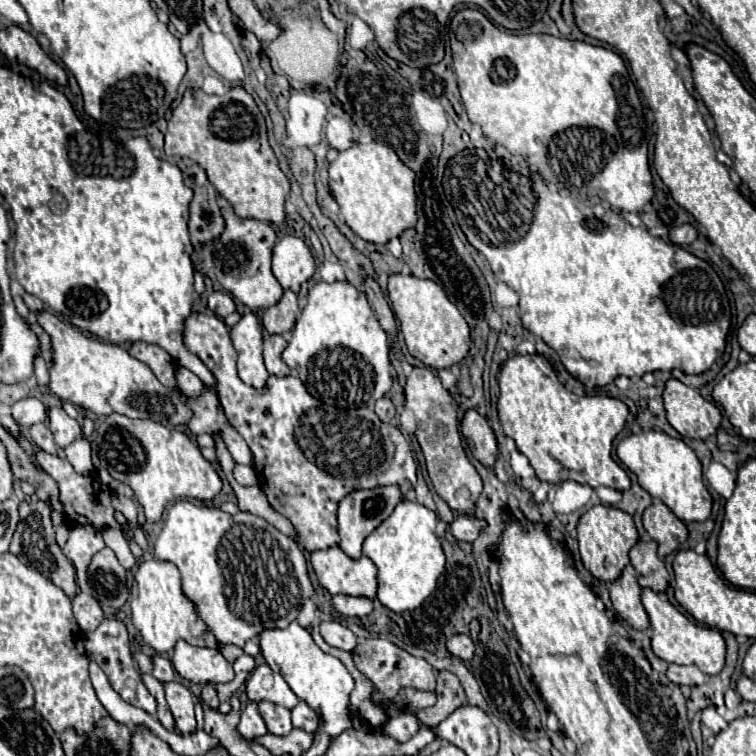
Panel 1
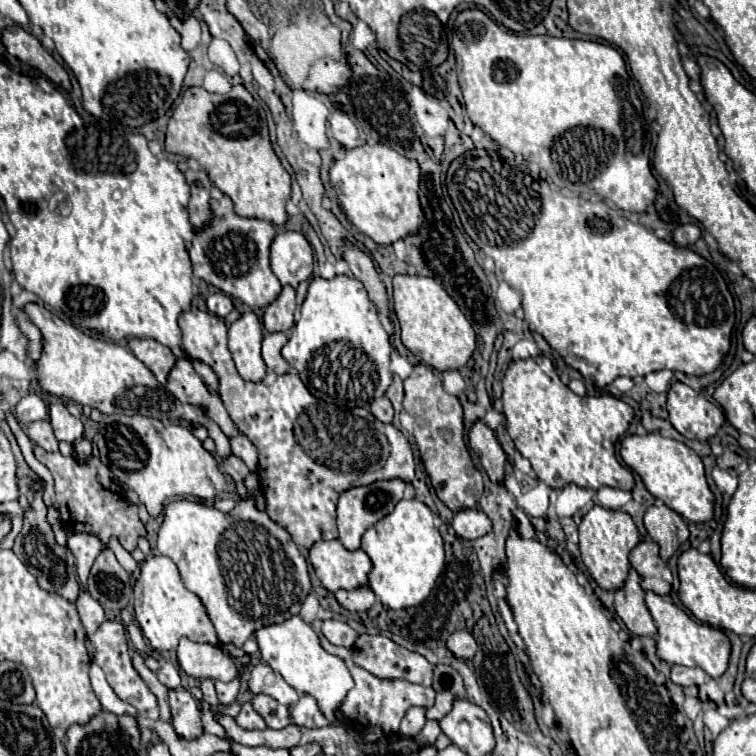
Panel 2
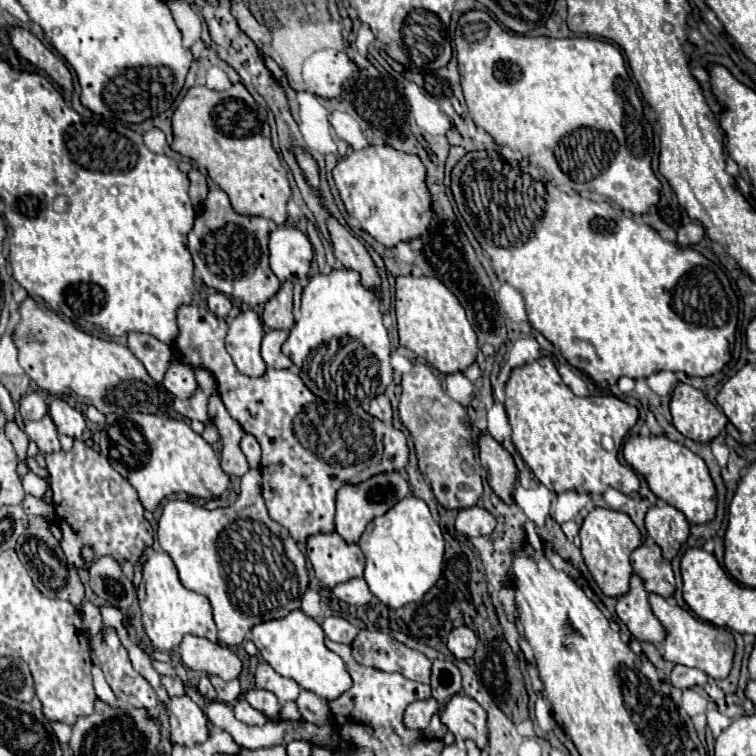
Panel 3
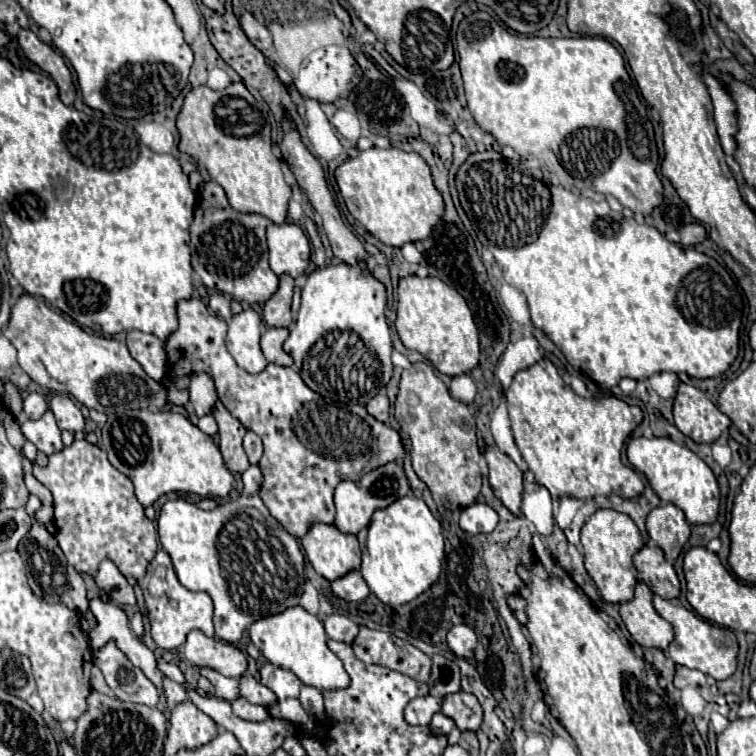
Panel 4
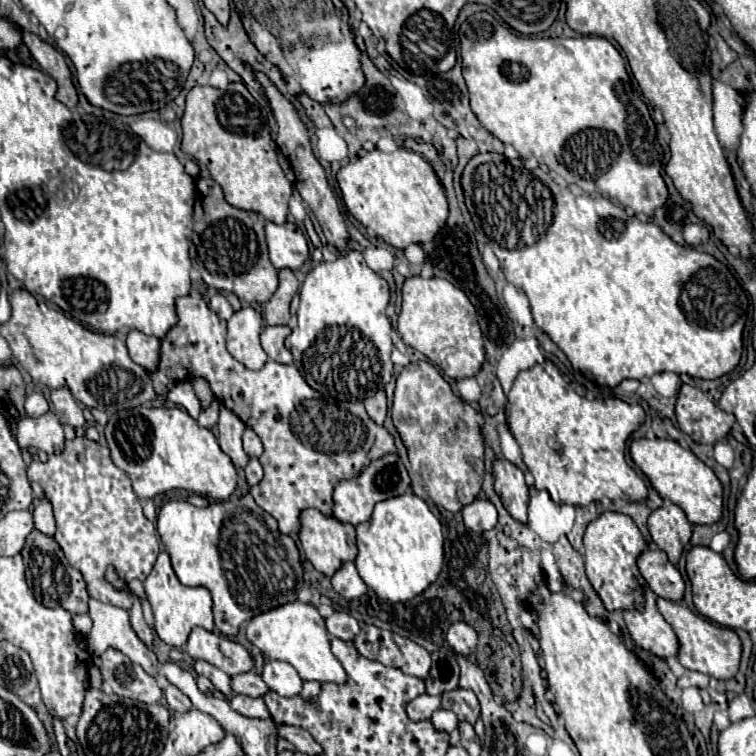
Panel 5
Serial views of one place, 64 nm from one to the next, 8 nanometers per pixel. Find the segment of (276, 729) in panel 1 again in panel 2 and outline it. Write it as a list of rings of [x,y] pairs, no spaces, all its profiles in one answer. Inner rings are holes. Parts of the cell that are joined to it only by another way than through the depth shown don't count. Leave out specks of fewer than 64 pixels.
[[[254,694],[254,696],[252,696],[252,706],[254,706],[254,710],[266,720],[266,724],[268,724],[270,728],[284,728],[284,726],[290,724],[288,710],[280,712],[280,704],[278,704],[272,696]]]

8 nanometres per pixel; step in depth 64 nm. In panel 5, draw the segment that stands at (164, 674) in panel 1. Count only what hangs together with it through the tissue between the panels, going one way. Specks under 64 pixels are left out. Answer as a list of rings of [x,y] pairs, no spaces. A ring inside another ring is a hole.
[[[168,684],[164,688],[164,696],[166,696],[166,702],[168,702],[168,708],[174,712],[174,714],[184,714],[184,712],[190,712],[192,710],[192,702],[188,700],[188,696],[184,696],[176,686]]]

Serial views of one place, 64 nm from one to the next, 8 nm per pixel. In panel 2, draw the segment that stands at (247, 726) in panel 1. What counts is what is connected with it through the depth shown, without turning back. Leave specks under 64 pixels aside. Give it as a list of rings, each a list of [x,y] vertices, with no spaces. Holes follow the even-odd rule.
[[[246,702],[246,704],[242,704],[242,708],[240,708],[240,714],[238,714],[238,718],[236,718],[236,722],[242,726],[242,728],[266,728],[266,722],[264,722],[264,718],[252,708],[252,704],[250,702]]]

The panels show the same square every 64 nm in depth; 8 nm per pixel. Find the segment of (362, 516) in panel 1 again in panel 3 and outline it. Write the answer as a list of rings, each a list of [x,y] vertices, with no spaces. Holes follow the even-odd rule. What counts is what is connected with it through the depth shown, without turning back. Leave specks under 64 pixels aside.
[[[398,470],[376,474],[356,486],[344,484],[336,494],[336,532],[348,542],[358,542],[360,534],[364,532],[364,528],[368,526],[368,522],[374,516],[388,512],[398,500],[406,498],[408,494],[410,494],[408,480],[406,480],[404,472],[398,472]]]

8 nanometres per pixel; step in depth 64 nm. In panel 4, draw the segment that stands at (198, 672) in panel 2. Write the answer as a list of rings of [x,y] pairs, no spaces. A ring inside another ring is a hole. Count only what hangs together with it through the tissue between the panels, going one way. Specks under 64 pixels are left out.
[[[192,630],[184,644],[184,658],[194,666],[208,666],[224,676],[240,678],[248,668],[248,658],[234,644],[210,638],[200,630]]]

